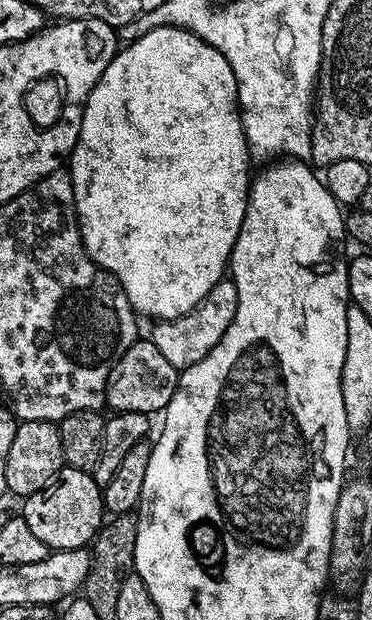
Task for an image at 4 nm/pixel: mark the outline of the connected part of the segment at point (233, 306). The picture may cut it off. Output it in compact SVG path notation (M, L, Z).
M225 276L218 284L214 284L214 288L210 288L208 295L193 310L186 312L186 316L153 321L150 340L178 372L183 372L198 364L198 360L206 357L220 343L222 336L226 336L226 328L230 328L234 312L238 312L238 288L232 283L231 277Z

